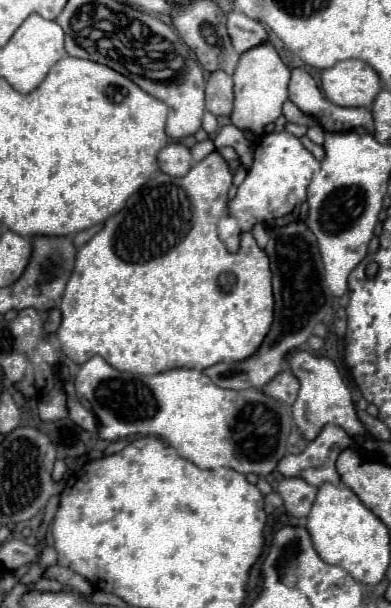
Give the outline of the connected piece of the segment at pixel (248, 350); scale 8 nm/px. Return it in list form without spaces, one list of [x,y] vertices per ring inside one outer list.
[[[214,151],[214,153],[210,153],[206,159],[202,159],[200,163],[196,163],[196,165],[188,171],[188,175],[184,175],[184,177],[180,177],[180,179],[178,179],[178,177],[164,175],[164,173],[156,173],[156,175],[152,175],[152,179],[150,179],[138,193],[134,193],[134,195],[126,201],[124,209],[106,221],[104,229],[102,229],[100,233],[96,233],[96,235],[94,235],[94,237],[92,237],[92,239],[78,251],[78,255],[76,255],[76,267],[74,267],[74,271],[72,271],[72,277],[70,277],[70,281],[68,281],[68,285],[66,285],[66,291],[64,291],[64,295],[62,295],[62,301],[60,301],[62,321],[60,321],[60,327],[58,327],[56,335],[58,335],[58,341],[60,341],[60,345],[62,345],[62,357],[64,357],[64,363],[67,359],[74,361],[74,363],[86,363],[92,355],[100,355],[100,357],[104,357],[108,363],[112,363],[112,367],[120,367],[120,371],[138,373],[138,375],[156,375],[156,373],[160,373],[160,371],[168,371],[168,369],[172,369],[172,367],[196,367],[196,369],[204,371],[204,369],[208,369],[208,367],[212,367],[212,365],[216,365],[216,363],[234,363],[234,361],[242,361],[242,359],[246,359],[248,355],[252,355],[252,353],[260,347],[262,339],[266,337],[266,333],[268,333],[268,329],[270,329],[270,325],[272,325],[272,307],[274,307],[274,299],[272,299],[272,283],[270,283],[270,281],[272,281],[272,273],[270,273],[270,267],[268,267],[268,257],[266,257],[266,253],[256,245],[252,233],[244,233],[244,235],[242,235],[242,249],[240,249],[238,253],[234,253],[234,255],[228,253],[226,247],[224,247],[224,243],[218,239],[216,225],[218,225],[218,219],[226,213],[228,189],[230,189],[230,187],[232,187],[232,173],[230,173],[226,161]]]

